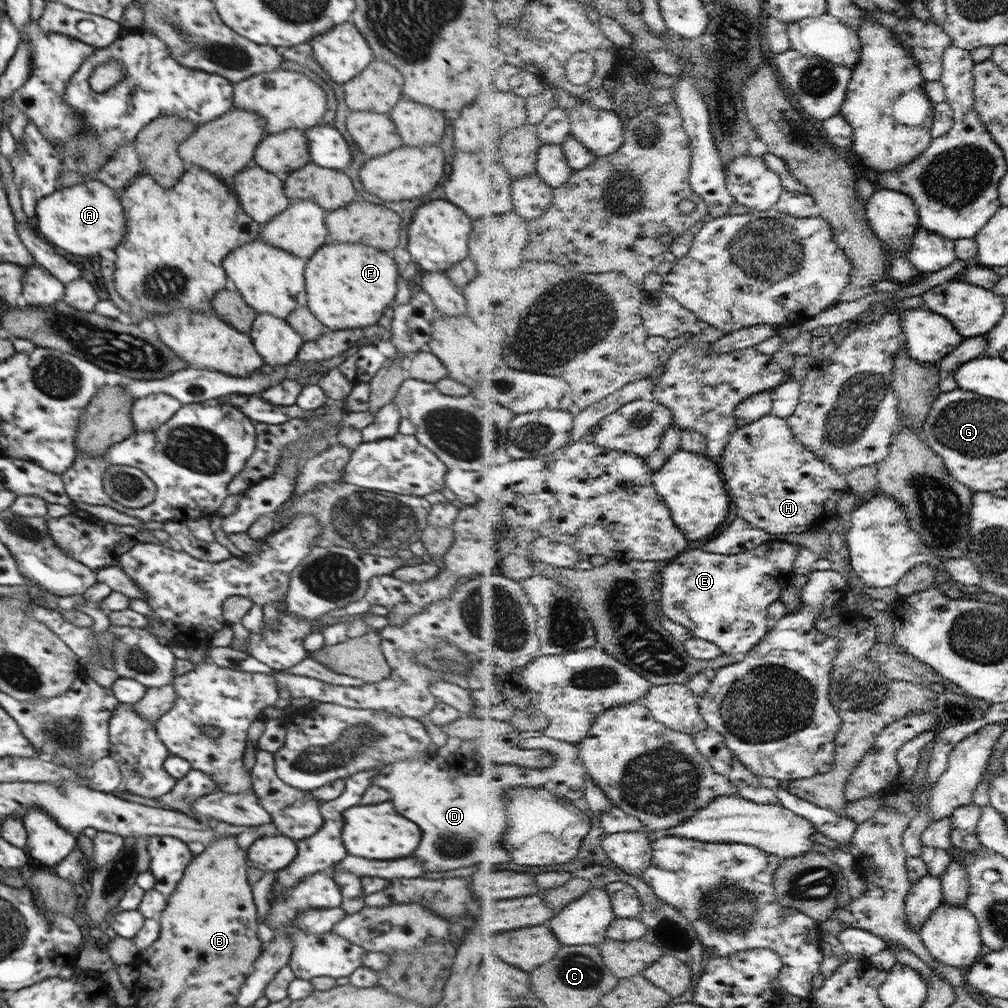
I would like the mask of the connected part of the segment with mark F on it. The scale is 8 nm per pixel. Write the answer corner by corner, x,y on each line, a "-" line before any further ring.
328,241
307,259
306,298
310,312
332,330
366,328
378,322
382,312
392,306
398,288
398,266
390,256
366,244

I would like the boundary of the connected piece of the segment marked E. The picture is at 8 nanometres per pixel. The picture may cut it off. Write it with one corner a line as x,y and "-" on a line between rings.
785,539
769,541
762,546
742,554
718,554
702,549
689,549
680,553
674,564
661,570
659,578
662,582
660,600
663,612
668,618
682,623
693,630
696,637
716,642
725,654
743,657
757,648
770,634
770,608
783,596
787,586
798,578
795,565
800,553
800,545

